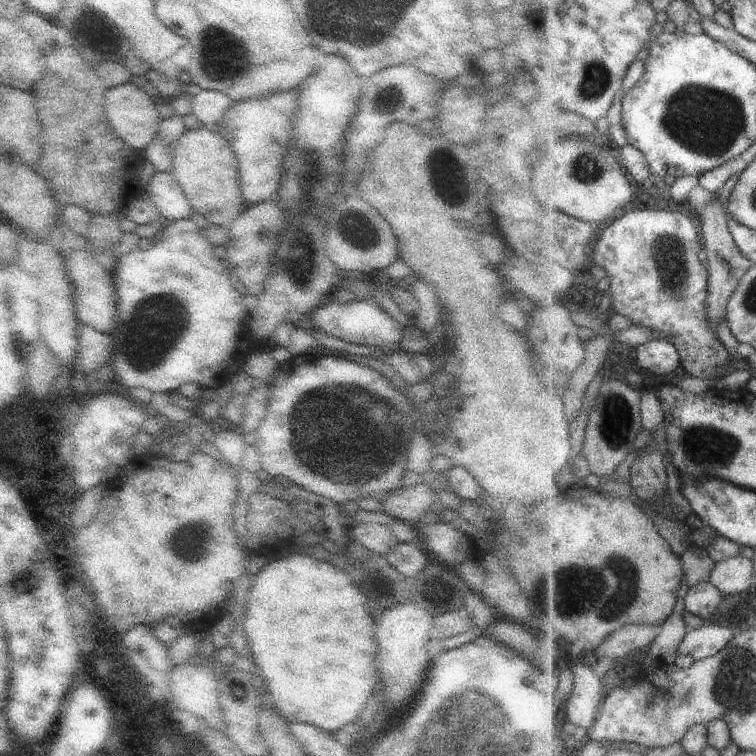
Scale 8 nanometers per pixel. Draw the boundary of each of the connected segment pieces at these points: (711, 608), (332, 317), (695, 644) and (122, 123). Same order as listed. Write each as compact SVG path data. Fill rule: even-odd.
M711 580L694 585L685 598L686 610L705 620L715 615L724 604L727 595Z
M356 299L348 304L341 304L339 301L330 302L328 305L319 306L316 310L313 310L311 318L311 322L316 329L346 342L354 342L354 344L366 344L396 350L407 334L407 329L373 299Z
M707 623L688 630L678 648L679 655L693 656L697 661L720 652L737 634L722 623Z
M132 81L109 88L105 94L105 113L109 123L128 146L138 150L146 148L158 134L163 120L156 108L157 104L143 88L137 87Z

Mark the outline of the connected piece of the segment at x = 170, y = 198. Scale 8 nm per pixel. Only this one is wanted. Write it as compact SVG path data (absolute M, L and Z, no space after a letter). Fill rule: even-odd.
M156 172L148 184L147 193L160 214L170 221L190 219L194 214L194 207L171 172Z

